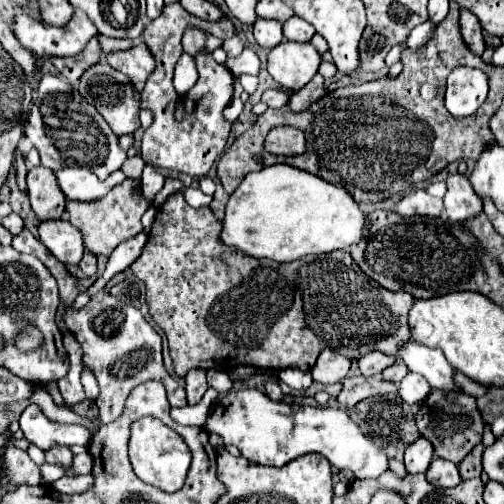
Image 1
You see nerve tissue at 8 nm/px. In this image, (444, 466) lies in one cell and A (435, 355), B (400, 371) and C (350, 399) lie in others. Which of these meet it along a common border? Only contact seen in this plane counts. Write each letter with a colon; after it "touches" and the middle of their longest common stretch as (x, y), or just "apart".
A: apart
B: apart
C: apart

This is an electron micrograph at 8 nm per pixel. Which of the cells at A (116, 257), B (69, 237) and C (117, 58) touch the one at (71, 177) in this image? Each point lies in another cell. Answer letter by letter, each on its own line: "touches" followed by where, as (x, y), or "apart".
A: apart
B: apart
C: apart

